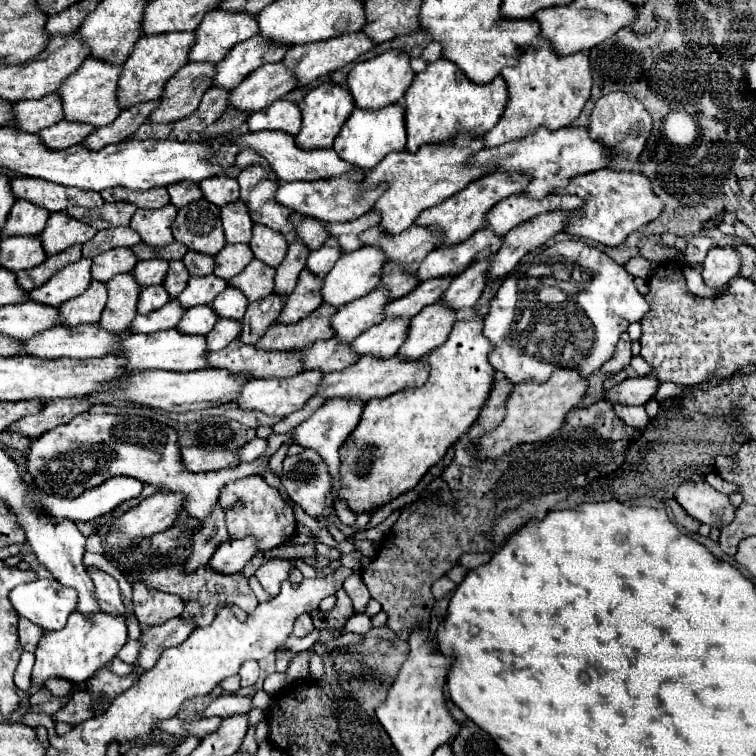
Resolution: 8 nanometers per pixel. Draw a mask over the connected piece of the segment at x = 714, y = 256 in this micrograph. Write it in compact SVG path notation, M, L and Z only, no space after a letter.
M716 246L708 252L706 260L704 260L704 282L710 288L724 288L730 278L738 276L740 272L740 256L736 252L736 248L732 246Z

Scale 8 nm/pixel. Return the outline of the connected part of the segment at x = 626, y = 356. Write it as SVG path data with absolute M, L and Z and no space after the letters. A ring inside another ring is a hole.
M624 332L624 336L620 336L620 344L616 346L616 352L614 356L602 364L602 372L604 374L618 374L620 370L624 370L628 364L630 364L630 358L632 358L632 352L630 352L630 338L628 334Z

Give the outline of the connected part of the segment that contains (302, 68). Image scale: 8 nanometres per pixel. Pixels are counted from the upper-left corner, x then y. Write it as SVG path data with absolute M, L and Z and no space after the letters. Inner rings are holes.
M356 32L356 34L344 34L344 36L334 36L330 40L320 40L320 42L308 42L308 44L296 44L288 50L288 54L284 56L284 64L288 68L292 68L298 76L298 86L304 86L320 76L326 76L334 70L344 68L346 64L354 62L360 54L368 52L374 48L374 42L364 34L364 32Z

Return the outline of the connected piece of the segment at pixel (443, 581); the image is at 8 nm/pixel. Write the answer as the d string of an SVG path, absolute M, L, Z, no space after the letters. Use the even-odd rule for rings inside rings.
M442 576L434 586L432 586L432 592L434 592L434 598L438 600L438 598L442 598L444 594L448 594L448 592L452 592L456 588L456 584L450 580L450 578L446 578L446 576Z

